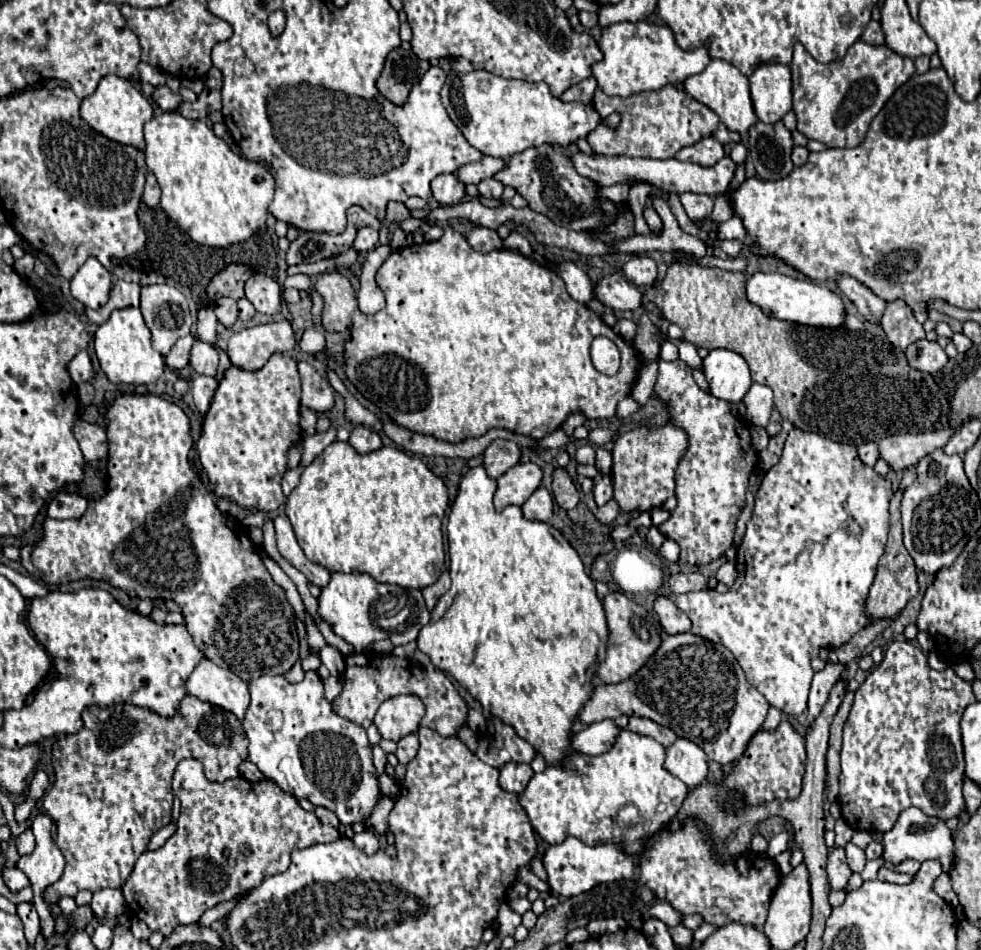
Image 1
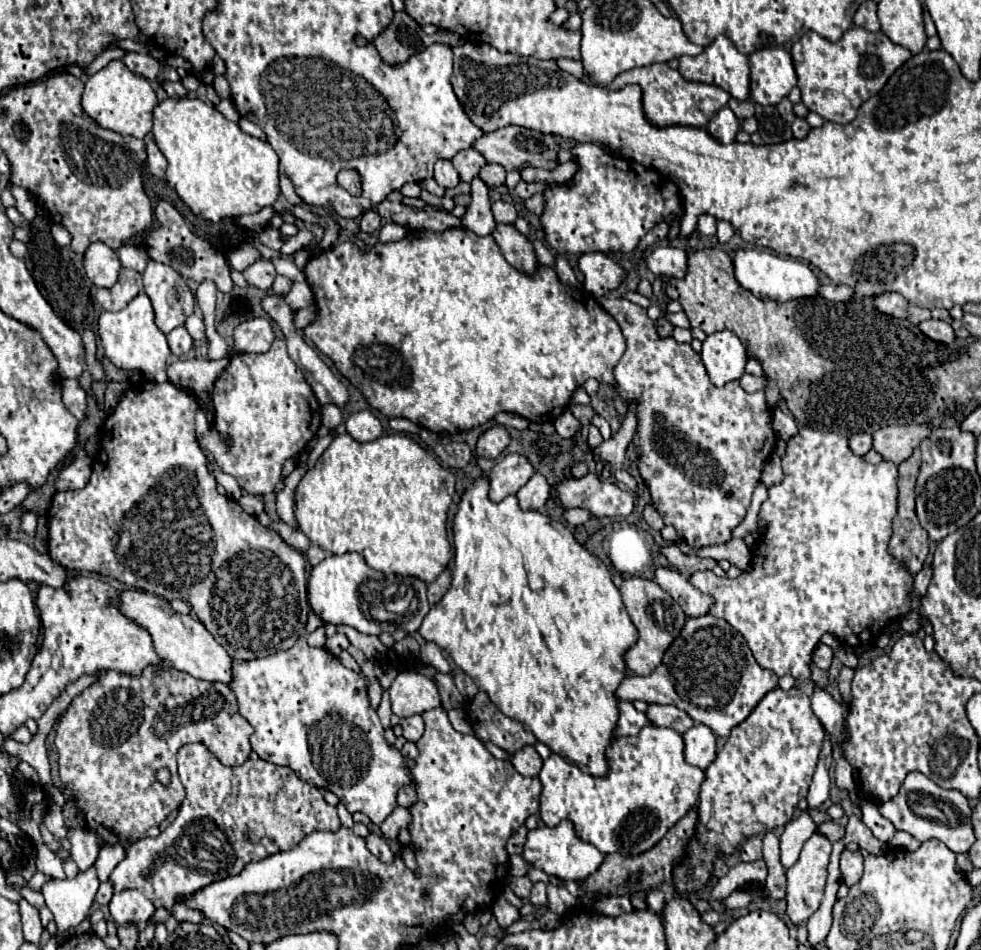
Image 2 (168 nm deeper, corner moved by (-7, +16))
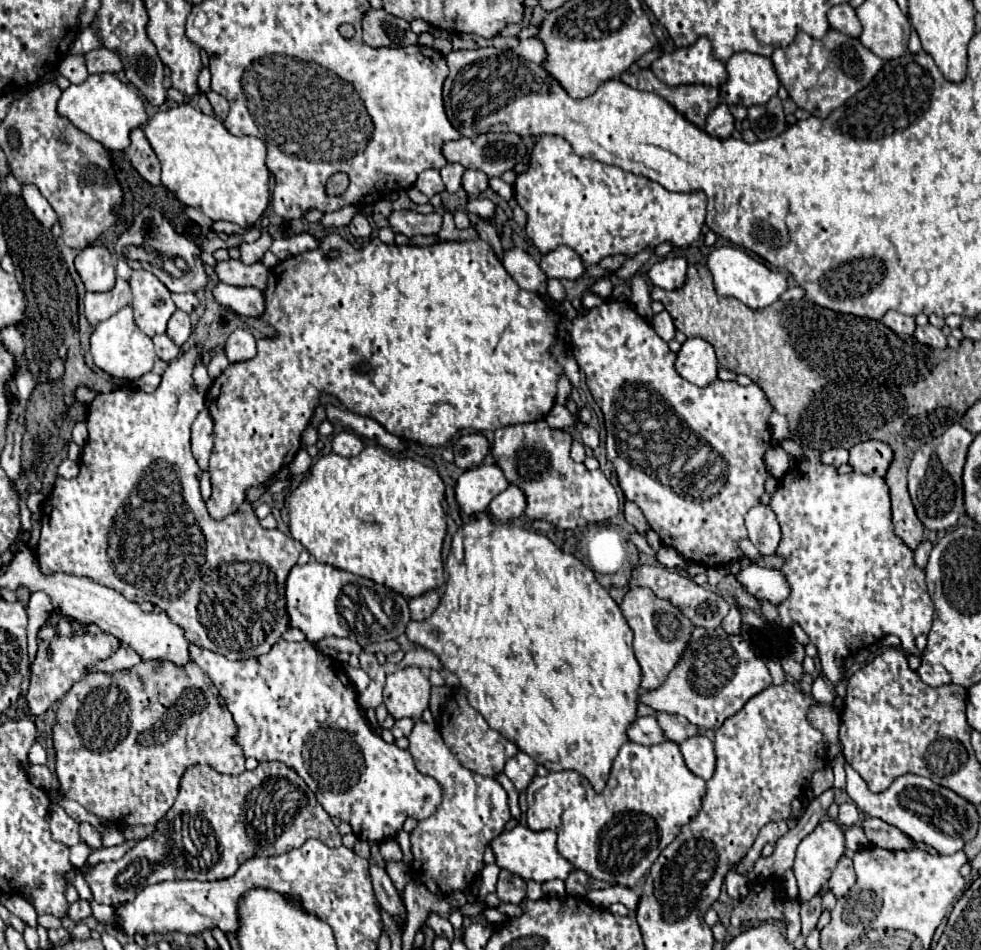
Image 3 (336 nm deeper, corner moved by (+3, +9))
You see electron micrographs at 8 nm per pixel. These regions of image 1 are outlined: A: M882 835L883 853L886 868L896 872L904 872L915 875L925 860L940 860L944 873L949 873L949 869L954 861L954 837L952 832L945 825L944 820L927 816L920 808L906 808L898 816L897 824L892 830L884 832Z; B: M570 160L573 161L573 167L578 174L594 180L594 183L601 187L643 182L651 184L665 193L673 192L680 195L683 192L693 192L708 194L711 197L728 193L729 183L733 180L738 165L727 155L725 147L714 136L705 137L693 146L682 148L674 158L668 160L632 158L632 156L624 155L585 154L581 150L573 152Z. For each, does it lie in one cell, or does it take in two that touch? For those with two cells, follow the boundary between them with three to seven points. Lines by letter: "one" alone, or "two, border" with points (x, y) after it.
A: two, border (886, 863), (889, 862), (896, 865), (908, 858), (916, 859), (920, 863)
B: two, border (726, 154), (708, 166), (674, 158)

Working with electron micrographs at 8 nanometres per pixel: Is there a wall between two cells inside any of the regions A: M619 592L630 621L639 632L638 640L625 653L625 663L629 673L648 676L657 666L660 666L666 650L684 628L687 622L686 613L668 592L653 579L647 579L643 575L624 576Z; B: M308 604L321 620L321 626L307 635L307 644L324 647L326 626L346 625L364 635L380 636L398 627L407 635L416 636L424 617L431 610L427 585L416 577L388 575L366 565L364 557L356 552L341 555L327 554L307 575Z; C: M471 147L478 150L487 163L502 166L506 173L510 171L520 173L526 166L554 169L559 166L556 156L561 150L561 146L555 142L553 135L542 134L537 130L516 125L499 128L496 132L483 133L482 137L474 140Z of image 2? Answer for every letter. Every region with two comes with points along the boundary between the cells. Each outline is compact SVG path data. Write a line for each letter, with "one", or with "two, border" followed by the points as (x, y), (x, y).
A: one
B: one
C: one

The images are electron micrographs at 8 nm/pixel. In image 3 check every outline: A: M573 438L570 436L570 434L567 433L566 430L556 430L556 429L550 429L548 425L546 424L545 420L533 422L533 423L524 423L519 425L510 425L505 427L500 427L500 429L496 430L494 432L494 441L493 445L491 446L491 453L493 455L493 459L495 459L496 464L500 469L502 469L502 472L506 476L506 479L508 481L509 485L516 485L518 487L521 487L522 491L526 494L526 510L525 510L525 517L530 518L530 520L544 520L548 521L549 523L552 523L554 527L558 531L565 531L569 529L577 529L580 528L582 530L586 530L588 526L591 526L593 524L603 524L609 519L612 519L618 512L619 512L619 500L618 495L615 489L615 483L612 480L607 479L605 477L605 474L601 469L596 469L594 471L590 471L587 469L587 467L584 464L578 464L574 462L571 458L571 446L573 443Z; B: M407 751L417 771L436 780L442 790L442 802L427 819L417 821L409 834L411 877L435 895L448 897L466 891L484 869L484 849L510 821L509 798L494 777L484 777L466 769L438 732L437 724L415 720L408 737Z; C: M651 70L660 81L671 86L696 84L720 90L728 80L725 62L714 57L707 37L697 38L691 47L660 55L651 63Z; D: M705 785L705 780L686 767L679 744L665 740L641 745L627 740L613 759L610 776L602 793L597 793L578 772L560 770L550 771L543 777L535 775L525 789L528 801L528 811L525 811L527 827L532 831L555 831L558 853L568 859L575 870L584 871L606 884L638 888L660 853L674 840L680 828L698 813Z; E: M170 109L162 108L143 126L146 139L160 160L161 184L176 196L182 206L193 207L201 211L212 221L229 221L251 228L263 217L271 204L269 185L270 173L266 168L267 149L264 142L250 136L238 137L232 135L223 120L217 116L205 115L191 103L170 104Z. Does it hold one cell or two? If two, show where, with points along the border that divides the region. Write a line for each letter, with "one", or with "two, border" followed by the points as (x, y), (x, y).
A: one
B: one
C: one
D: one
E: one

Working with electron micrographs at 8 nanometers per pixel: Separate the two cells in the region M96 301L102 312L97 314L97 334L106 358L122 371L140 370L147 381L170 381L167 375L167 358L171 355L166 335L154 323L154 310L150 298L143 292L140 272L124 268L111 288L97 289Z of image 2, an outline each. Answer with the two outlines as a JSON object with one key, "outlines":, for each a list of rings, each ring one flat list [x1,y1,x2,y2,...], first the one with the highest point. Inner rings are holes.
{"outlines":[[[122,267,114,286,97,289,96,301,102,311,119,311,126,308,126,305,142,291,141,273]],[[145,292,135,296,126,308,119,311,102,311,97,314,97,334,106,358,122,371,140,370,147,381,170,381,167,375,167,358,171,355,166,335,154,323,154,310]]]}

